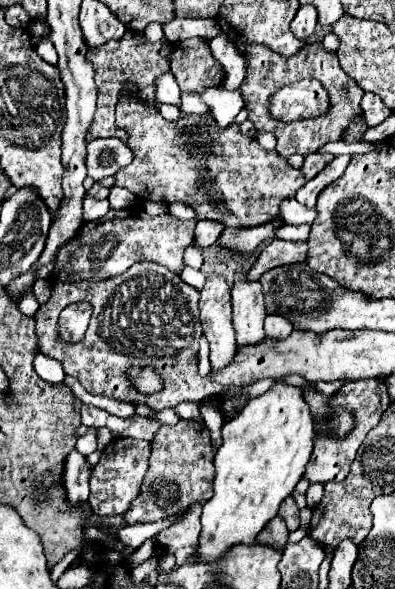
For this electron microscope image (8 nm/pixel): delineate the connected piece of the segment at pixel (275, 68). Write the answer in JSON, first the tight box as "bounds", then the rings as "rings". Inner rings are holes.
{"bounds":[239,44,363,158],"rings":[[[241,44],[239,52],[245,56],[247,50],[251,48],[249,54],[249,66],[247,66],[247,74],[245,80],[241,84],[241,96],[245,108],[248,111],[248,120],[253,122],[257,134],[263,132],[271,132],[277,138],[277,148],[275,152],[283,158],[289,158],[291,154],[313,154],[317,152],[321,146],[325,146],[327,142],[337,142],[341,140],[345,126],[349,128],[353,118],[361,116],[361,98],[363,98],[363,90],[357,86],[357,82],[353,78],[349,78],[339,62],[337,56],[331,52],[325,52],[321,44],[313,44],[311,50],[303,48],[303,52],[297,52],[291,58],[283,58],[275,52],[271,52],[267,46],[259,46],[259,44]],[[303,78],[315,78],[323,84],[323,88],[329,92],[329,110],[313,120],[299,120],[295,124],[283,124],[283,122],[273,122],[269,120],[269,96],[271,92],[277,92],[283,84],[291,84],[293,80],[303,80]]]}

